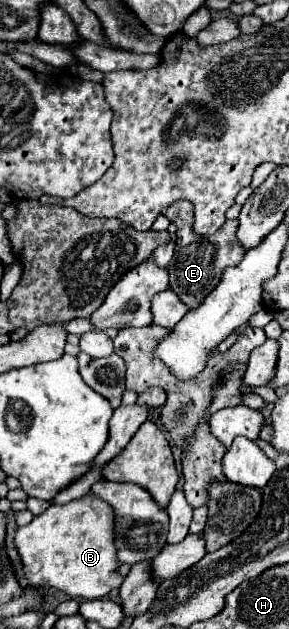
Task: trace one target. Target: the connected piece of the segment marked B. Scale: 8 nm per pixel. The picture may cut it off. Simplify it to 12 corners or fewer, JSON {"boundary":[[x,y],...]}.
{"boundary":[[92,493],[18,527],[30,585],[102,599],[124,577]]}

